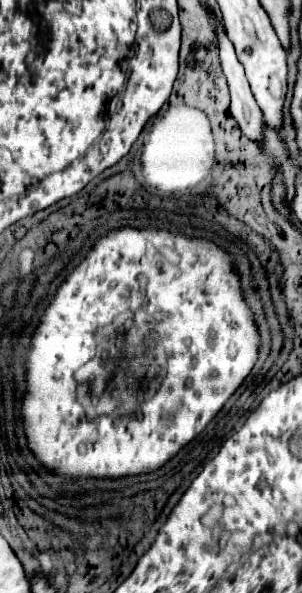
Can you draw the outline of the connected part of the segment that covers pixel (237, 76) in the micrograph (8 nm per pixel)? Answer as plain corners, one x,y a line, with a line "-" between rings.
216,21
216,31
218,31
218,41
220,41
220,59
222,59
222,69
230,85
230,95
232,95
232,105
230,113
238,121
240,131
252,139
258,147
264,147
264,117
262,111
250,91
250,85
244,75
244,67
240,65
232,41
226,37
224,25

